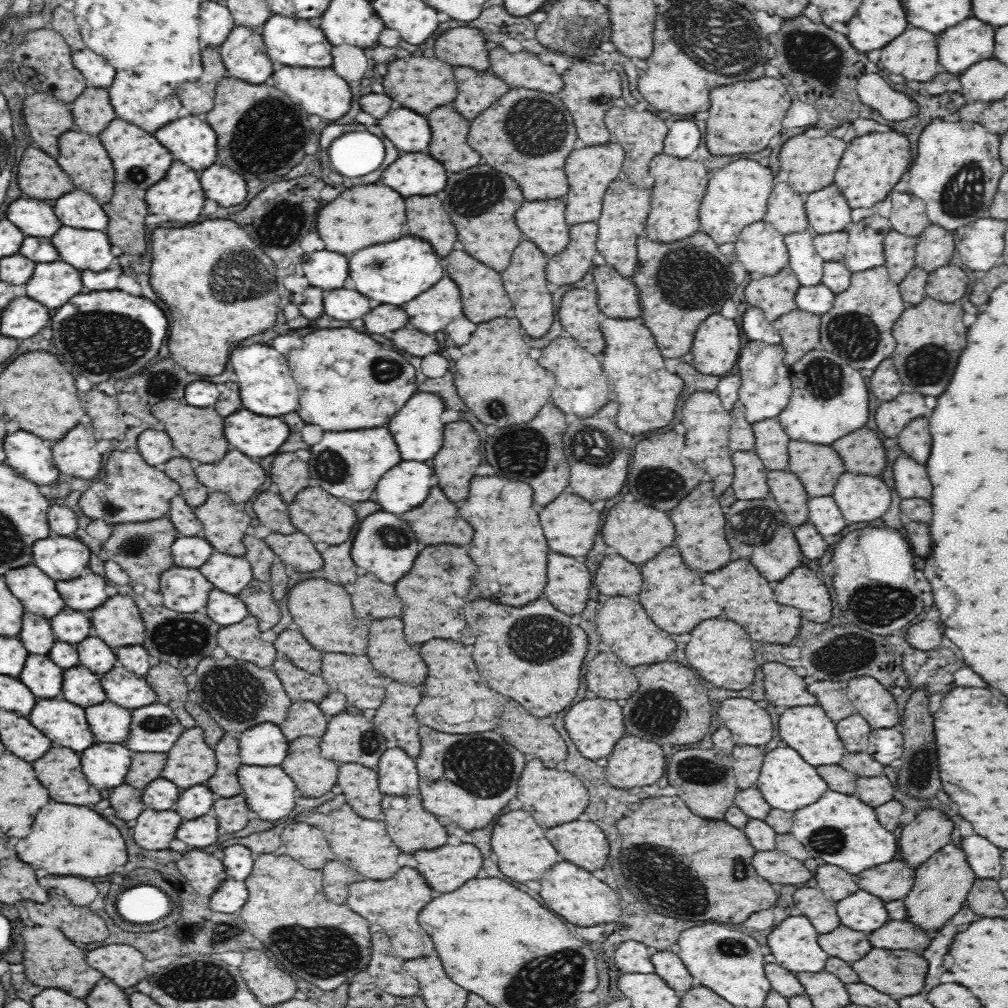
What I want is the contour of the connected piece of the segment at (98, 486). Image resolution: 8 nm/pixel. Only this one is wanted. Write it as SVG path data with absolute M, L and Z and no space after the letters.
M111 449L104 466L107 467L106 472L102 470L98 482L80 494L78 500L82 513L91 521L104 520L108 524L117 525L151 521L168 514L170 502L178 494L178 484L168 478L163 470L156 470L157 467L146 464L142 455L130 449Z

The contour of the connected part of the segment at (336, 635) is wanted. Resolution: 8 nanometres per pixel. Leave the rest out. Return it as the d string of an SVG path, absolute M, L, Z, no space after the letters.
M326 578L301 580L292 586L289 592L288 608L300 632L316 650L322 650L323 653L356 654L356 656L366 654L368 646L366 624L362 624L362 620L356 618L354 608L350 604L350 594L342 586Z

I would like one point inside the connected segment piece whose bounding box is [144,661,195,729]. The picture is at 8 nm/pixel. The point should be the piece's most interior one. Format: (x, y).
(168, 683)

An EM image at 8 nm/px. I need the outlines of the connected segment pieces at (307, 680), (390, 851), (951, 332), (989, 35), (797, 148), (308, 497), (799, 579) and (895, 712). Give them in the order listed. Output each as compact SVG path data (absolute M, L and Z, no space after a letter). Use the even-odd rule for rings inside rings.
M276 658L274 672L280 679L286 694L293 701L314 701L318 703L332 692L331 686L320 675L310 674L294 666L288 659Z
M348 803L330 811L321 830L324 830L323 834L328 838L330 849L338 856L338 860L350 862L350 866L354 870L358 870L364 878L384 880L384 878L392 878L392 874L396 874L396 870L400 870L400 866L398 866L400 850L388 836L386 824L380 820L360 818L359 814L354 814L354 810Z
M926 296L920 304L906 307L894 321L891 331L897 345L890 358L902 382L910 386L910 392L924 396L940 396L944 392L968 338L968 326L962 324L962 314L960 306L942 304Z
M968 18L938 36L938 56L946 72L962 74L972 64L994 56L994 28Z
M800 134L800 136L790 138L782 146L782 150L780 150L780 168L788 174L788 182L790 182L792 190L800 194L802 192L810 194L832 182L834 168L838 166L844 150L846 150L846 142L842 142L840 138L826 136L826 138L812 140L812 138L806 138L804 134Z
M312 486L304 488L287 505L292 524L298 531L307 534L313 543L342 544L342 542L346 542L352 536L352 530L358 524L358 518L354 514L354 510L348 504L340 502L336 496L332 496L326 490L322 490L322 488L312 488ZM318 524L322 524L322 528Z
M804 565L795 568L788 578L774 586L776 600L780 604L796 606L812 622L826 622L832 616L832 596L816 573Z
M858 676L847 681L847 695L872 729L892 728L900 723L900 712L893 694L876 678Z

